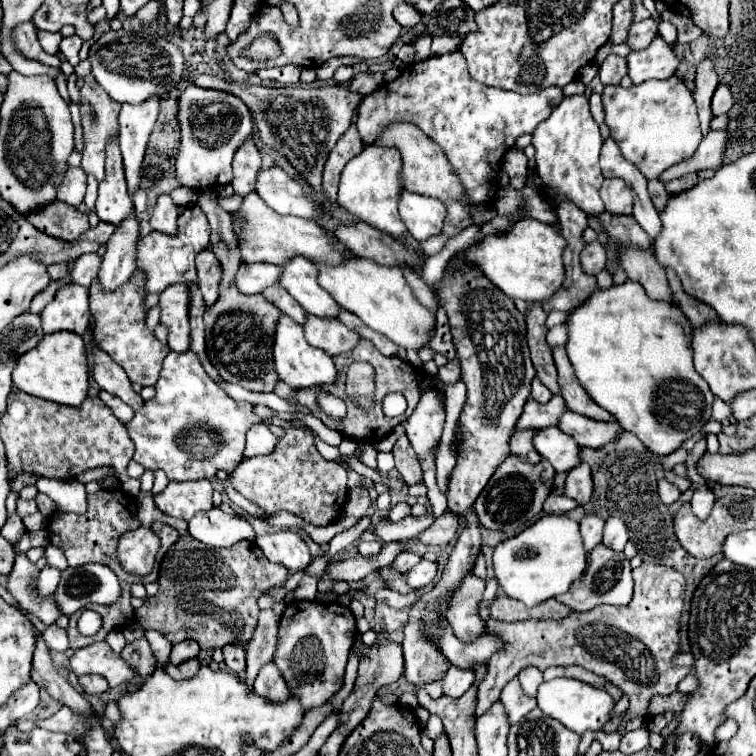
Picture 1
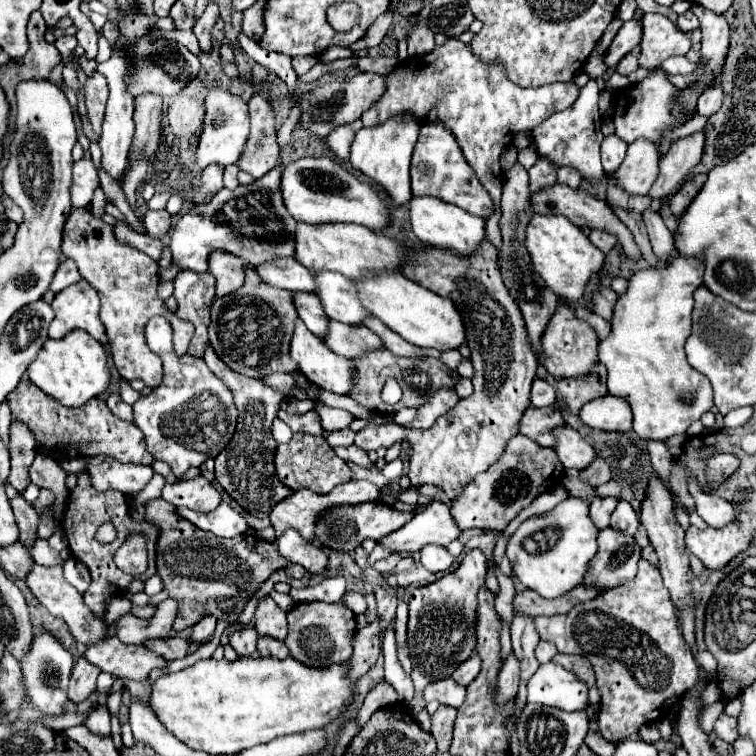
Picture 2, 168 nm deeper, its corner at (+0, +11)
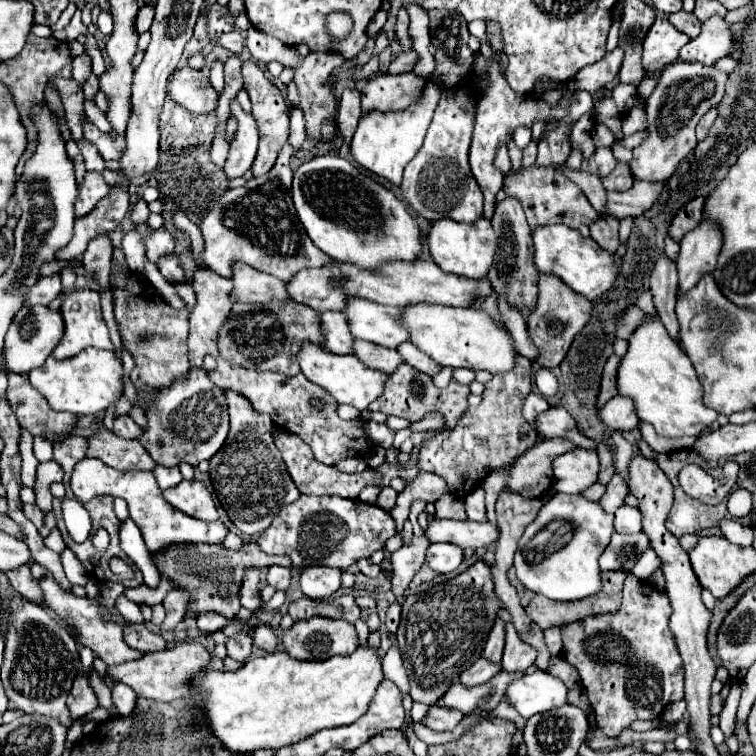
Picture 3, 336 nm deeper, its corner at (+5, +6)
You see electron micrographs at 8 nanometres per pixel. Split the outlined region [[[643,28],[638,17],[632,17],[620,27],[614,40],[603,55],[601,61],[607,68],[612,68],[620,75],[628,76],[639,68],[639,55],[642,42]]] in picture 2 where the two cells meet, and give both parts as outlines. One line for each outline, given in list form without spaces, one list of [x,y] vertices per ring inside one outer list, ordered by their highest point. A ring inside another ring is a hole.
[[[633,16],[632,19],[622,24],[618,33],[614,36],[614,40],[611,41],[608,50],[601,55],[601,61],[605,63],[607,68],[615,70],[620,59],[639,46],[642,37],[642,22],[639,21],[638,17]]]
[[[637,46],[631,53],[624,55],[624,57],[620,59],[620,62],[617,63],[615,72],[620,73],[620,75],[628,76],[630,73],[636,71],[636,69],[639,68],[640,51],[641,47]]]

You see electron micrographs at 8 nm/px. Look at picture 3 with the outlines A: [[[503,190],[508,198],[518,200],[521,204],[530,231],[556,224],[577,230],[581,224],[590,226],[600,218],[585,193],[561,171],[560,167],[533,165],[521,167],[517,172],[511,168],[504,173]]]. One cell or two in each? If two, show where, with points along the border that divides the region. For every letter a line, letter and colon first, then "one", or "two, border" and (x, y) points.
A: one

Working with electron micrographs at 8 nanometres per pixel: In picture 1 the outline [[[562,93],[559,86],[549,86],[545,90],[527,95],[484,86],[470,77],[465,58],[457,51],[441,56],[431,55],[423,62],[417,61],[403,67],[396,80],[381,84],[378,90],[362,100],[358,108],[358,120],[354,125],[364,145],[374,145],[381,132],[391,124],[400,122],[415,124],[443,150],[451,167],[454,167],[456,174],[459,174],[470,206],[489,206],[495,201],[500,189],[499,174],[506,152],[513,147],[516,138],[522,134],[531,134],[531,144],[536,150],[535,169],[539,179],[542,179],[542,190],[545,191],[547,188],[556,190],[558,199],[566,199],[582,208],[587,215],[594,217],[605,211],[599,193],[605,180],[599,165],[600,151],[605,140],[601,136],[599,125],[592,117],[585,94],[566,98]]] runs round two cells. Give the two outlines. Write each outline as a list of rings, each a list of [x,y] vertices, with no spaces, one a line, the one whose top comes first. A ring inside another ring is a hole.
[[[457,51],[431,55],[423,62],[403,67],[396,80],[381,84],[362,100],[354,125],[364,145],[374,145],[391,124],[415,124],[443,150],[459,174],[470,206],[489,206],[500,189],[499,174],[506,152],[513,147],[516,138],[531,134],[552,114],[565,98],[562,93],[559,86],[527,95],[484,86],[470,77],[465,58]]]
[[[585,94],[563,98],[552,114],[531,133],[531,144],[536,150],[535,169],[539,179],[542,179],[542,190],[556,190],[558,199],[566,199],[594,217],[605,211],[599,193],[605,180],[599,165],[600,151],[605,140],[588,103]]]

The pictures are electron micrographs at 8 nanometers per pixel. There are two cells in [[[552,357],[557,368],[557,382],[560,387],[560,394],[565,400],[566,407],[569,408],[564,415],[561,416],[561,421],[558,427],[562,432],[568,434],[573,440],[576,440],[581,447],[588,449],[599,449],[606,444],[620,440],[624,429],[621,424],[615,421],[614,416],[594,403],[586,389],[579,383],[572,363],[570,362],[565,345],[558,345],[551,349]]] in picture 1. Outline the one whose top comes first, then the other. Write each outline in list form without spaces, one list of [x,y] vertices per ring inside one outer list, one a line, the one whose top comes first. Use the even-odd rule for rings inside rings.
[[[558,345],[551,349],[552,357],[557,368],[557,382],[560,394],[565,400],[569,411],[588,416],[594,420],[604,422],[615,421],[614,416],[594,403],[586,389],[579,383],[572,363],[570,362],[565,345]]]
[[[567,411],[561,416],[558,427],[576,440],[581,447],[599,449],[620,440],[624,429],[618,421],[604,422],[588,416]]]

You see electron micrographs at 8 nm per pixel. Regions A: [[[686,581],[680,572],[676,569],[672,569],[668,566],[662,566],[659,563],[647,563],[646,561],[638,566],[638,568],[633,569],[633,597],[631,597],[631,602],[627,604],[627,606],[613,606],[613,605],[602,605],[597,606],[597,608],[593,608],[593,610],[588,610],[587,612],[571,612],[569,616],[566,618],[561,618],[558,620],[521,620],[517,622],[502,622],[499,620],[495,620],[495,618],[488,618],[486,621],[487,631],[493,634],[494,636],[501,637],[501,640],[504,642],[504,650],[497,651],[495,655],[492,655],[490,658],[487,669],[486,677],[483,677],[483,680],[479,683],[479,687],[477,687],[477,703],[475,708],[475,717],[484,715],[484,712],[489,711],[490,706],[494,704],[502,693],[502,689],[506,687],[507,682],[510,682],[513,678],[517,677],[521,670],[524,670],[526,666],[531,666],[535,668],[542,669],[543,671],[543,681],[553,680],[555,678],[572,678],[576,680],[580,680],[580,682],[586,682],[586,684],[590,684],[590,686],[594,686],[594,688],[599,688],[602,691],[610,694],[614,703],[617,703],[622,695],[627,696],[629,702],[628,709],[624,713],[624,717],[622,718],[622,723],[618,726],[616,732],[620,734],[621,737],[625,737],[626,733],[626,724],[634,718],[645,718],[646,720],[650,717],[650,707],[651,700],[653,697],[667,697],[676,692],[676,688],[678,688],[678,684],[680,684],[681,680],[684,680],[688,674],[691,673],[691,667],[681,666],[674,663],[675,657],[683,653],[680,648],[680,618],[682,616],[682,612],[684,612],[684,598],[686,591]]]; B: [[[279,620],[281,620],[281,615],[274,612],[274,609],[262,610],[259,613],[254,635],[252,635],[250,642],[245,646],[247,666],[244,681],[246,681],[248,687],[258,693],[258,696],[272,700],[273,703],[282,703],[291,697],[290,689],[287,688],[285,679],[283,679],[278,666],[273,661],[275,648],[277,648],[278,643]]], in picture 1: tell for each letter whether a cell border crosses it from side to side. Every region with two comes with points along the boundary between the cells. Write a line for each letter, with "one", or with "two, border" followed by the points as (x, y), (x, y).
A: two, border (543, 671), (554, 665), (580, 665), (607, 679), (622, 694)
B: two, border (272, 661), (266, 663), (257, 672), (252, 687)

